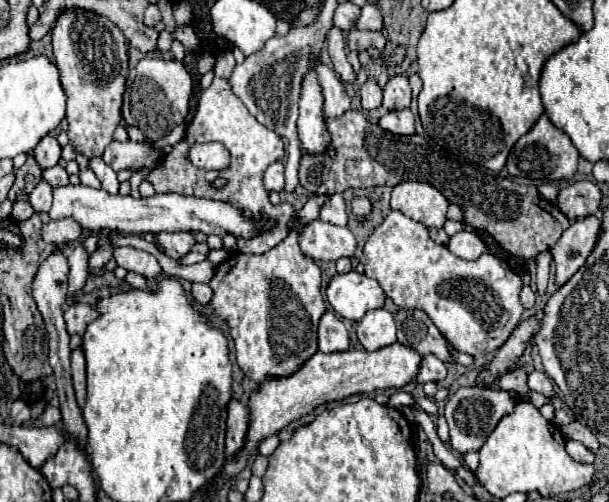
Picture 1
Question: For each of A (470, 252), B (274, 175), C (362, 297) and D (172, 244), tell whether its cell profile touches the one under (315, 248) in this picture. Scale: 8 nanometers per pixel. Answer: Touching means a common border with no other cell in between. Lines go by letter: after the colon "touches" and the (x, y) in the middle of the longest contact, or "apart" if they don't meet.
A: apart
B: apart
C: touches (345, 272)
D: apart

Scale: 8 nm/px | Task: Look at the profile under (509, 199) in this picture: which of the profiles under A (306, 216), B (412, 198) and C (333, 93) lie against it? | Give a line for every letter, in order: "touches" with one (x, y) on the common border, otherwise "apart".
A: touches (318, 194)
B: touches (425, 182)
C: touches (338, 116)

